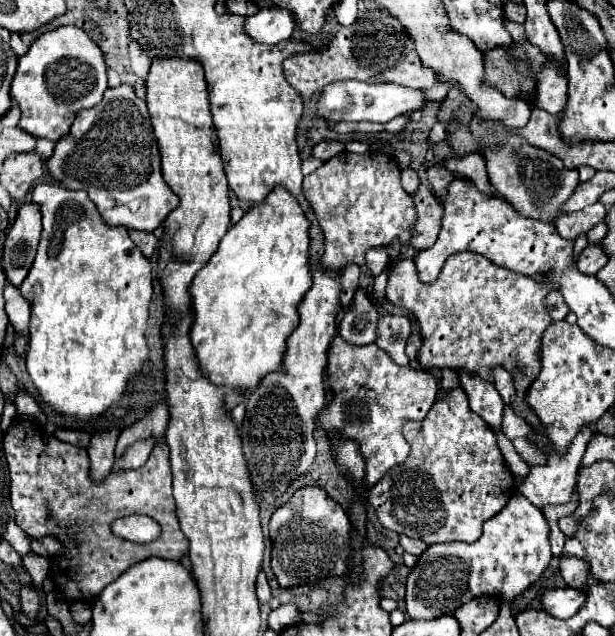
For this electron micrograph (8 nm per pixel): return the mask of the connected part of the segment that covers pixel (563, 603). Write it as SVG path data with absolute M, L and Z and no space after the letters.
M561 587L561 589L545 591L541 601L547 613L559 619L569 619L583 607L583 603L587 601L587 593L573 587Z

